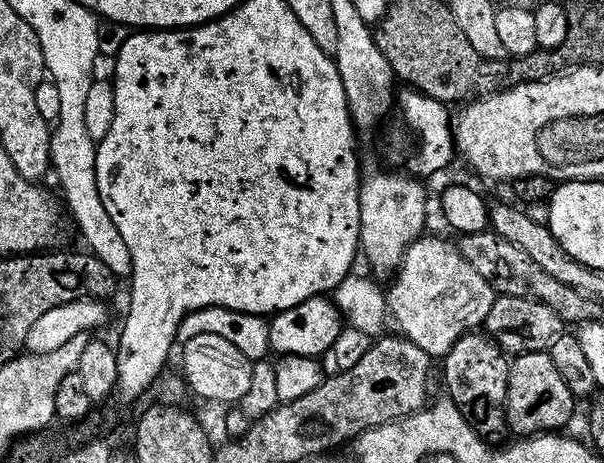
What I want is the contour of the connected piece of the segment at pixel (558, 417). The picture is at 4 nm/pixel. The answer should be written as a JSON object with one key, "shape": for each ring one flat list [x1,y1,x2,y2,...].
{"shape":[[521,352,509,363,508,385,506,386,506,428,516,438,527,438,541,434,556,434,568,424,578,404,570,386,558,374,550,354,542,352]]}

